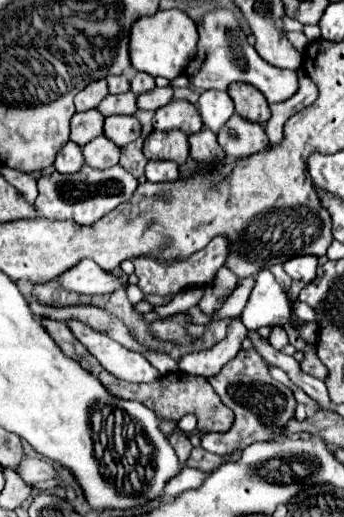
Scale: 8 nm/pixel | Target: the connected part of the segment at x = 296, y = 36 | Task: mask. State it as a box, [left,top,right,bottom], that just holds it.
[286,32,308,52]

